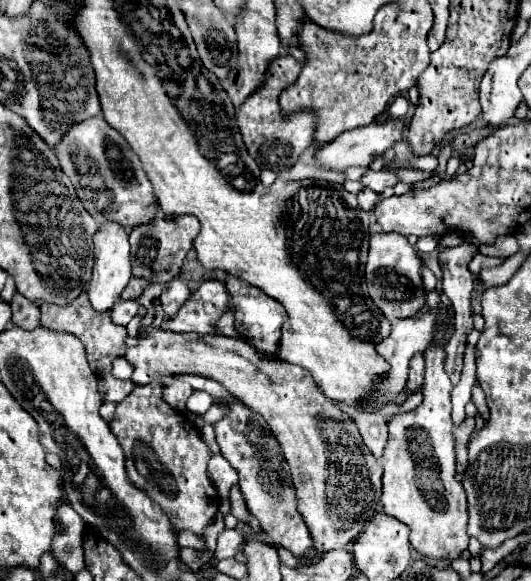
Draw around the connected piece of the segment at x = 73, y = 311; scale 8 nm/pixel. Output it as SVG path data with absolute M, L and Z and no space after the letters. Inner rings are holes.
M81 292L81 296L73 304L67 304L63 308L59 308L55 304L41 304L41 326L43 328L51 326L51 330L55 330L55 332L69 332L69 334L77 336L85 344L87 360L95 372L109 372L111 362L119 356L125 356L125 352L127 352L127 346L125 346L127 330L123 326L117 326L111 322L111 312L103 312L103 314L95 312L91 308L91 302L85 292Z

